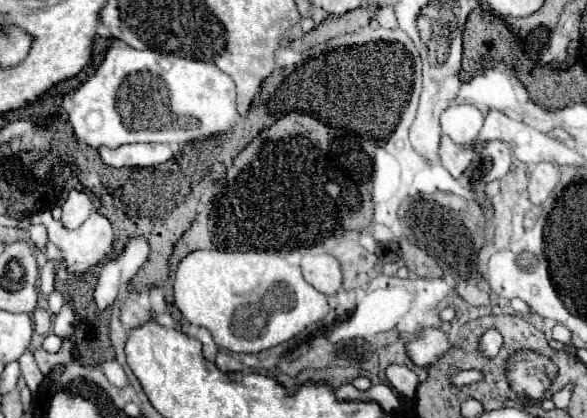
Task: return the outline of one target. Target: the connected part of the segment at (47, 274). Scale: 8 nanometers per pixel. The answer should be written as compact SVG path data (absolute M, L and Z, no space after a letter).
M48 259L40 273L40 293L44 293L46 297L54 289L54 265L56 265L56 259Z

